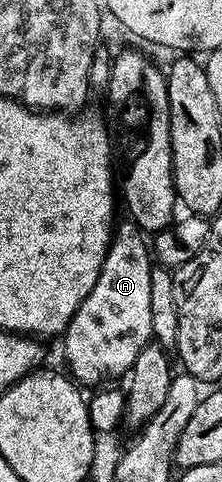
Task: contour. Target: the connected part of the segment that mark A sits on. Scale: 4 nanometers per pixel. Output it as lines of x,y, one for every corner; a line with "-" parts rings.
130,219
120,220
114,226
111,246
107,248
97,283
68,323
67,332
62,334
63,353
67,356
66,368
80,386
99,387
110,382
107,381
110,377
130,374
137,355
141,355
143,348
152,344
149,275
153,268
153,253
148,242
146,245
143,240
143,230

